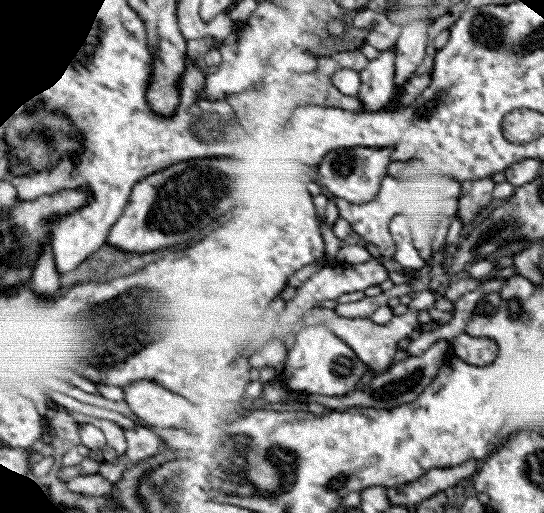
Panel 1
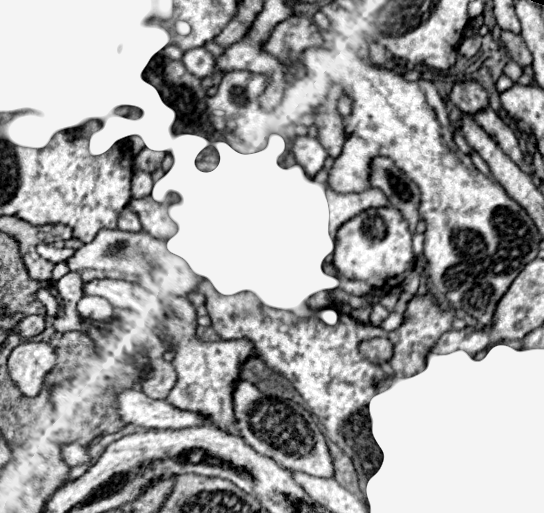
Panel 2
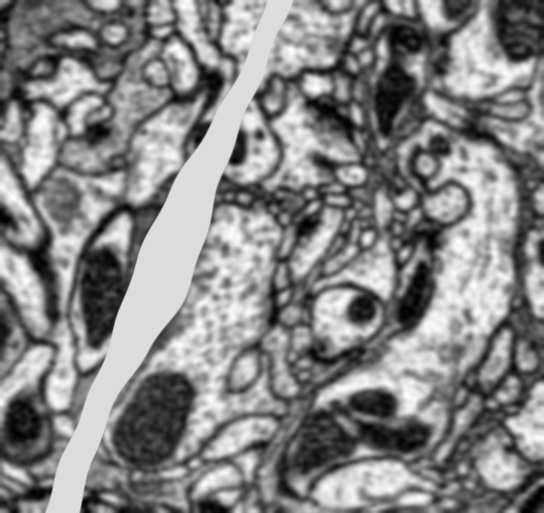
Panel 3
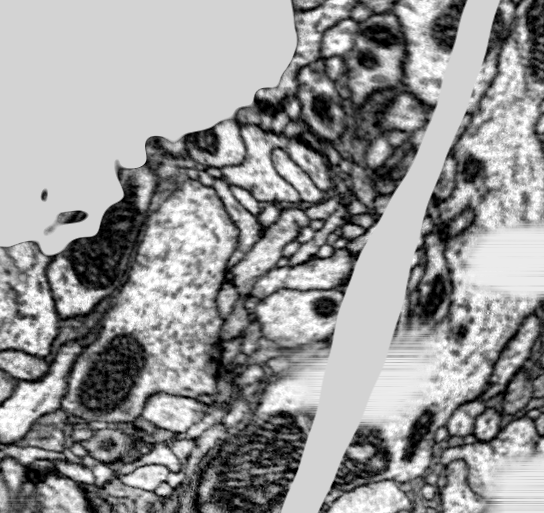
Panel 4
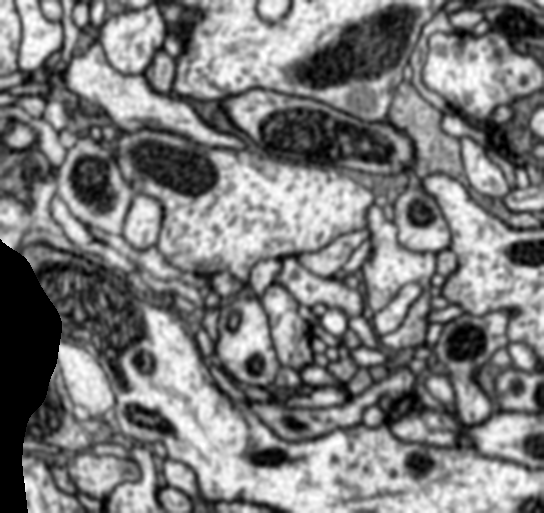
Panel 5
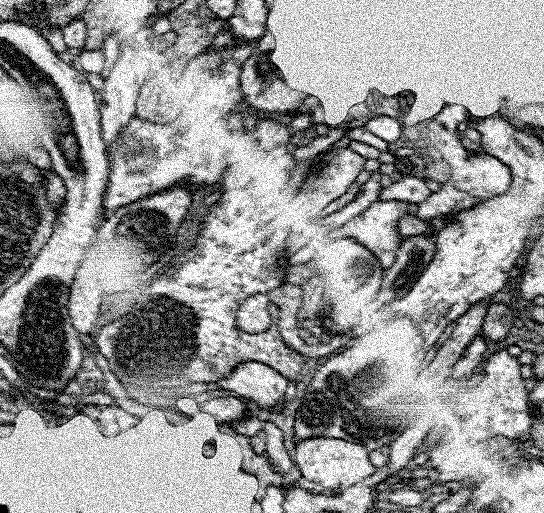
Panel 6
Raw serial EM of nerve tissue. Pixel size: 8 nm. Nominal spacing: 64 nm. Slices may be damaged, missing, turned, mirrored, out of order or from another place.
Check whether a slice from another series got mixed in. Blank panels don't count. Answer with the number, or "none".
none

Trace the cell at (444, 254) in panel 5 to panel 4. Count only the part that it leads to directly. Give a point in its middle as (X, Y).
(252, 115)

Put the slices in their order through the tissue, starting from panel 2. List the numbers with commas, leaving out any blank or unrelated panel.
2, 6, 3, 1, 4, 5

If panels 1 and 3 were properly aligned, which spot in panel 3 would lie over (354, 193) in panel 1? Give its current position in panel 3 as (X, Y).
(259, 165)

